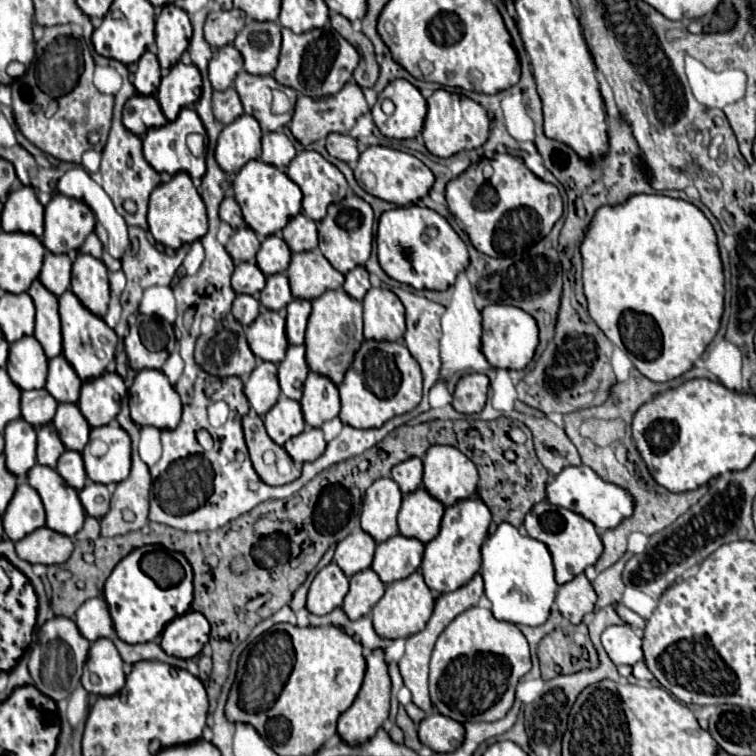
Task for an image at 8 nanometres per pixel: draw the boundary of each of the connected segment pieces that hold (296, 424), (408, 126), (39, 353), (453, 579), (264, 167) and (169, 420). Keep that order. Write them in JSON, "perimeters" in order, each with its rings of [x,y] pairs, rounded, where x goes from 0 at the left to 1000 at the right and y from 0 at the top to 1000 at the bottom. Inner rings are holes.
{"perimeters":[[[[372,522],[366,528],[366,533],[356,541],[356,546],[348,552],[348,557],[351,557],[356,578],[366,589],[377,589],[377,583],[396,575],[403,567],[403,554],[401,554],[396,530],[382,528],[377,522]]],[[[522,104],[522,107],[515,107],[515,112],[501,123],[491,149],[493,149],[496,165],[509,181],[544,184],[544,181],[552,181],[560,171],[565,139],[549,112],[544,112],[536,104]],[[507,131],[517,131],[522,136],[520,152],[509,152],[504,147]]],[[[30,446],[12,459],[9,493],[28,517],[60,512],[62,472],[46,446]]],[[[612,660],[589,673],[581,708],[562,721],[557,758],[562,771],[575,784],[594,784],[615,774],[636,750],[636,721],[647,708],[649,676],[639,660]]],[[[345,210],[329,213],[311,234],[311,266],[316,269],[324,295],[340,311],[361,311],[372,306],[385,287],[398,282],[398,250],[380,234],[380,229],[369,226],[361,218],[348,216]]],[[[192,488],[192,493],[181,493],[176,509],[171,512],[171,538],[173,538],[173,554],[184,565],[205,565],[213,570],[234,567],[239,554],[239,541],[242,541],[237,520],[226,512],[221,499],[205,488]]]]}

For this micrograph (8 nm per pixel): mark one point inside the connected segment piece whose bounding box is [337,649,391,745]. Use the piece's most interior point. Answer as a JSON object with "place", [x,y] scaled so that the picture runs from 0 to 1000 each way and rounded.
{"place":[491,934]}

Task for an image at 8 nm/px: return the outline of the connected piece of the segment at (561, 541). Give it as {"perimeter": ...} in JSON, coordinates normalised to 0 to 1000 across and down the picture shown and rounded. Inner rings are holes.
{"perimeter":[[[716,663],[716,665],[705,668],[705,673],[697,679],[692,694],[705,713],[718,716],[726,724],[731,747],[734,747],[734,766],[739,774],[745,774],[745,771],[755,769],[758,763],[763,763],[766,758],[771,758],[774,750],[787,747],[798,731],[795,710],[790,708],[787,694],[779,687],[774,687],[766,679],[758,679],[747,671],[729,668],[726,663]]]}

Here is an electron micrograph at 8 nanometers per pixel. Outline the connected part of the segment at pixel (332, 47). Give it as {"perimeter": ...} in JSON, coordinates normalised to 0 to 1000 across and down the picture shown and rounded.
{"perimeter":[[[433,33],[427,38],[411,38],[396,46],[374,36],[372,44],[374,44],[374,60],[369,73],[369,86],[361,94],[361,102],[366,110],[390,118],[393,126],[422,131],[422,128],[435,128],[451,120],[454,112],[464,104],[475,83],[475,70],[440,36]]]}

